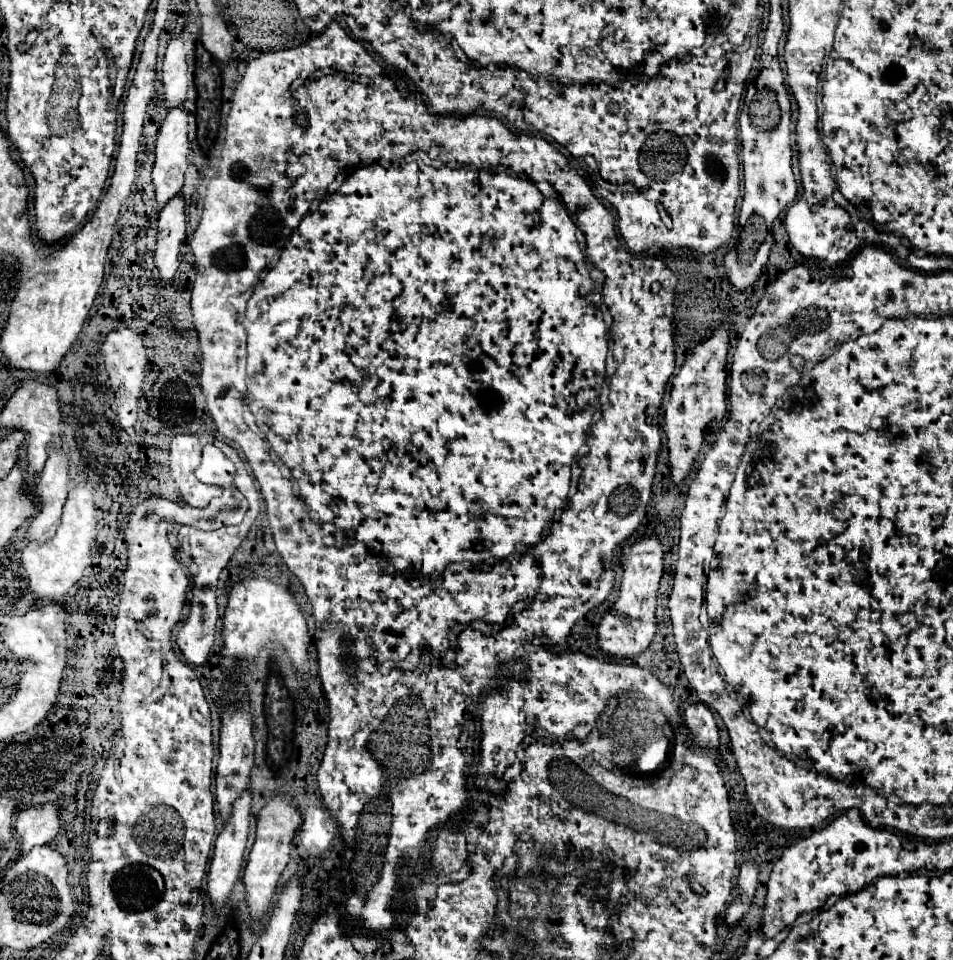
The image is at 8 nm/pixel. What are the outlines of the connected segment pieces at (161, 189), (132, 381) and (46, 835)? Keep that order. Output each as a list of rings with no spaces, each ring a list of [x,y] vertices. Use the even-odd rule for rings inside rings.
[[[176,106],[176,108],[168,110],[168,114],[164,118],[164,124],[160,128],[160,134],[158,134],[158,142],[156,142],[156,162],[154,162],[152,180],[154,180],[154,186],[156,186],[156,200],[158,200],[160,208],[182,190],[184,172],[186,172],[186,166],[188,166],[188,152],[190,152],[188,112],[186,112],[184,106]]]
[[[118,328],[106,336],[106,342],[102,344],[104,352],[104,364],[112,382],[112,388],[116,390],[116,404],[118,404],[118,420],[122,426],[132,426],[136,422],[136,408],[138,400],[142,398],[142,384],[146,378],[146,346],[144,340],[129,328]],[[136,366],[136,368],[134,368]]]
[[[54,802],[30,806],[18,812],[14,834],[20,838],[24,854],[34,846],[50,844],[60,832],[60,808]]]

